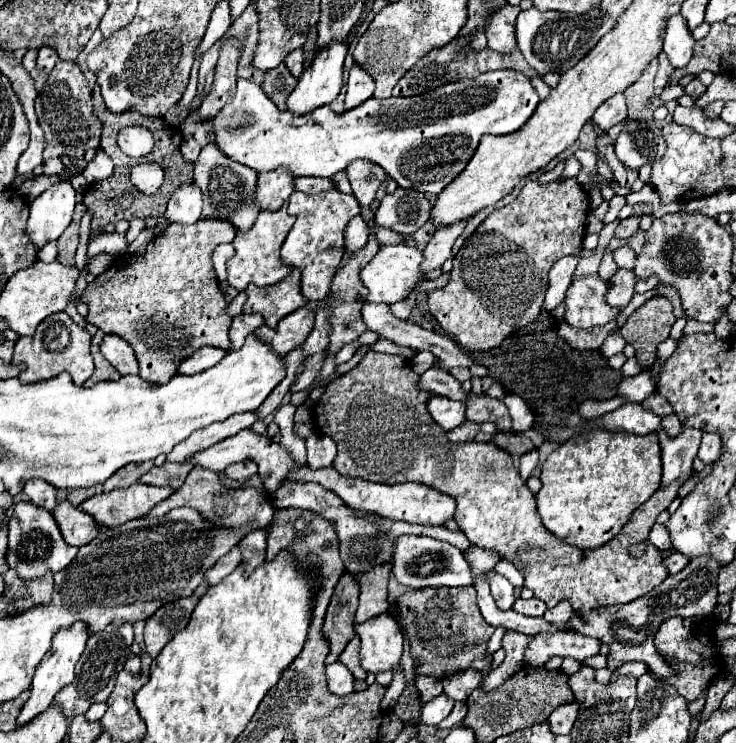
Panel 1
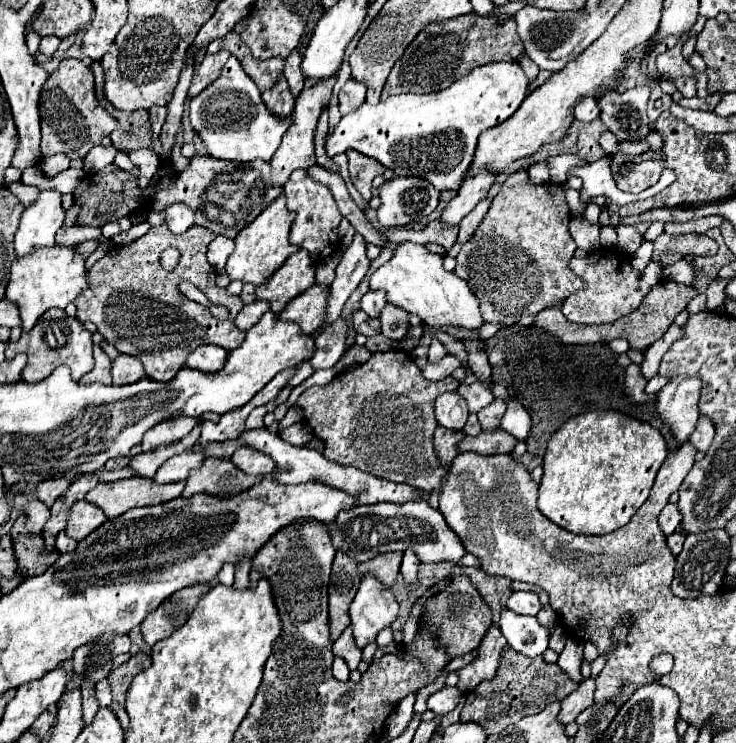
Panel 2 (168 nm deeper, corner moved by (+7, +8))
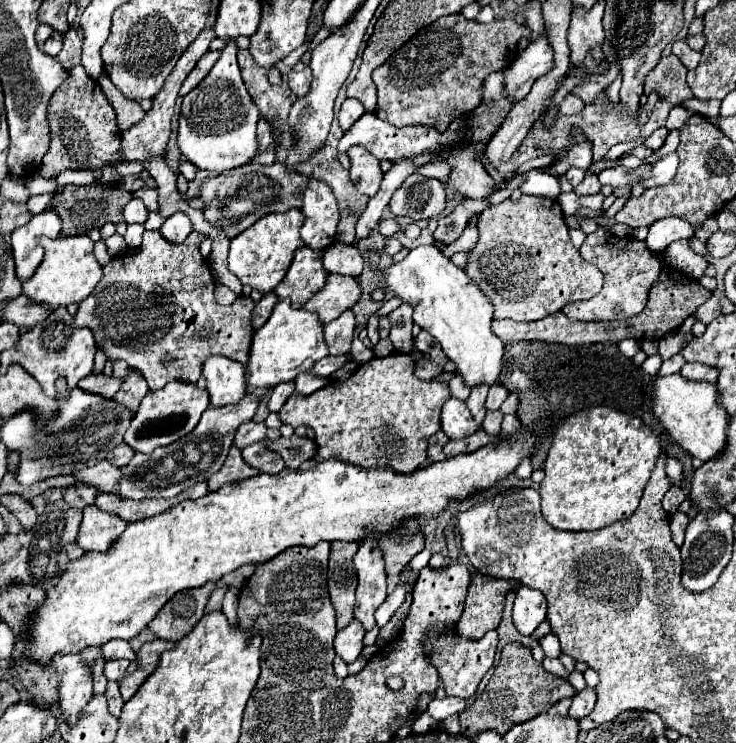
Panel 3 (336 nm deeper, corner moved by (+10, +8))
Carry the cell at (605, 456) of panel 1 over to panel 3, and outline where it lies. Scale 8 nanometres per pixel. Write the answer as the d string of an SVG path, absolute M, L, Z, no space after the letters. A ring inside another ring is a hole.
M590 407L566 417L554 431L552 447L544 465L546 477L540 483L544 519L560 531L594 531L630 517L640 503L660 451L660 439L642 423L640 417L610 407Z

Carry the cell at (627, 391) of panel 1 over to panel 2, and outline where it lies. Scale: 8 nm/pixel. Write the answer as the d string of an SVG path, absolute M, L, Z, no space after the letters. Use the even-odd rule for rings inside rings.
M671 325L669 331L667 331L663 337L659 337L659 339L657 339L657 341L645 351L643 363L641 363L639 367L641 367L641 375L643 375L647 381L653 379L653 377L657 375L657 369L659 369L661 357L663 357L665 351L671 347L671 343L673 343L675 339L679 339L679 337L681 337L681 327Z

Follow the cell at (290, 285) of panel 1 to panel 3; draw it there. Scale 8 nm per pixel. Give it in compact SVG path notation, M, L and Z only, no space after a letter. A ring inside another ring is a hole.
M302 247L294 253L294 261L278 287L274 289L278 299L288 297L294 307L302 307L314 293L326 285L328 271L322 265L324 251Z

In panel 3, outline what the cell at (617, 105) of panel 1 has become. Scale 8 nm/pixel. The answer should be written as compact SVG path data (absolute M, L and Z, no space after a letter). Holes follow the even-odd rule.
M566 95L564 99L562 99L562 103L560 103L560 107L558 107L558 111L562 113L562 115L576 115L576 113L580 113L582 111L582 107L584 107L584 103L576 97L576 95Z

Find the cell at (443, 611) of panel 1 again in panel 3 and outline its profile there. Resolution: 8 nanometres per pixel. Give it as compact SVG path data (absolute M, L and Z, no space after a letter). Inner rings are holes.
M474 573L466 595L464 613L456 623L456 633L468 639L478 639L496 629L502 621L506 595L514 591L514 587L516 581Z

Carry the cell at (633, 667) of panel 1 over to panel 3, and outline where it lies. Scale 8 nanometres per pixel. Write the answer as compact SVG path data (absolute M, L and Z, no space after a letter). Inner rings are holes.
M586 687L584 691L576 693L576 697L574 697L572 707L570 707L568 713L574 719L584 719L584 717L588 717L592 713L594 705L596 705L596 691L590 689L590 687Z

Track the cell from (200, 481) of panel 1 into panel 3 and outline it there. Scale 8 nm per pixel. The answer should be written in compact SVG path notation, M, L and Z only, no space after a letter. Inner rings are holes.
M232 447L230 453L228 453L226 463L224 463L224 467L222 467L222 471L214 473L214 475L208 479L208 487L210 487L210 491L214 491L214 489L220 489L220 487L226 485L226 483L240 481L240 479L248 479L248 477L254 477L254 475L258 475L258 473L260 473L258 469L250 467L250 465L242 459L240 449L238 449L238 447Z

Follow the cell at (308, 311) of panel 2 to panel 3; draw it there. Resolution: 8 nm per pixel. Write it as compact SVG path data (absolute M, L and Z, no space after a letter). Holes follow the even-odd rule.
M328 275L326 289L318 291L304 309L316 311L322 319L322 323L330 323L332 319L340 317L346 309L354 307L362 295L362 287L356 277L346 275Z

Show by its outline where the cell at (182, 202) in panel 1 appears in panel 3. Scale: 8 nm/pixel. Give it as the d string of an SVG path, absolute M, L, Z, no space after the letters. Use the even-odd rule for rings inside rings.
M174 213L170 215L164 225L160 227L160 235L164 239L168 239L170 243L182 243L186 239L186 235L190 235L194 229L192 229L192 223L188 219L188 215L184 213Z

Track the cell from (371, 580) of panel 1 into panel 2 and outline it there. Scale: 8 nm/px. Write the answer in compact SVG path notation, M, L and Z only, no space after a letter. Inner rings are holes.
M385 553L385 555L377 555L377 557L369 559L369 563L361 563L359 565L359 577L373 575L387 589L393 587L395 577L399 573L399 565L401 565L401 555L403 553Z

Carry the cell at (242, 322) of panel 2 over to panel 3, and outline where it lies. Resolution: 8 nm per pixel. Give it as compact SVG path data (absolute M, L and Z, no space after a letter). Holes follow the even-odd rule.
M274 291L266 293L266 295L256 303L254 315L252 315L252 327L254 327L254 329L260 329L262 323L268 321L268 317L270 317L270 313L272 313L272 309L274 309L276 303L278 303L278 297L276 297Z

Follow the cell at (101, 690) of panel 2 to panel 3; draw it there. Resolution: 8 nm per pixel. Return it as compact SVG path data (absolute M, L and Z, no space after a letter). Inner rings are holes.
M112 659L112 661L108 661L106 667L104 667L104 673L106 673L108 681L118 681L126 673L128 665L130 665L128 659Z

